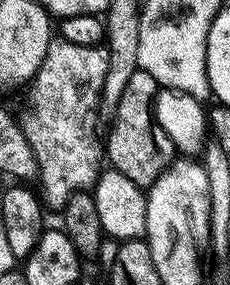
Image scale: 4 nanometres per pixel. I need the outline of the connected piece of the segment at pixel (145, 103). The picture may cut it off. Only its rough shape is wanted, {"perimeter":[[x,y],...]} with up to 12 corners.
{"perimeter":[[129,78],[110,117],[105,156],[150,189],[176,159],[155,117],[161,87]]}

